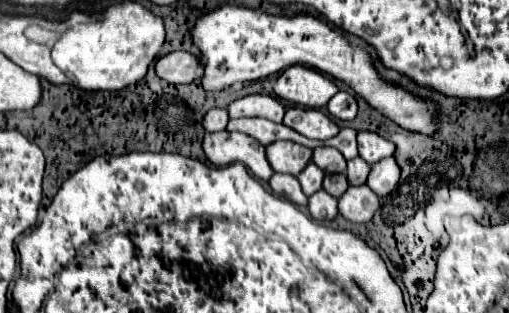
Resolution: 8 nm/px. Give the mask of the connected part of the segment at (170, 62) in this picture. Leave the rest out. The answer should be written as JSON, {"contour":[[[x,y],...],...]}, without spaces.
{"contour":[[[169,52],[155,62],[155,74],[169,84],[189,84],[201,70],[201,62],[189,52]]]}

